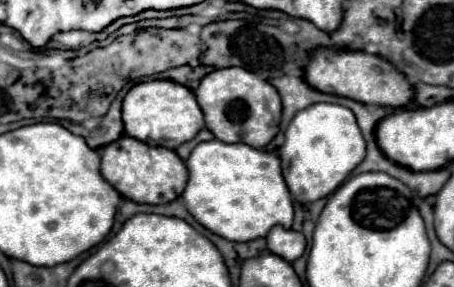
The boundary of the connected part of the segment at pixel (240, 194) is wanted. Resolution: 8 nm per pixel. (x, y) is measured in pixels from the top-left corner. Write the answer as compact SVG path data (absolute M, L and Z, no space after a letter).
M209 140L197 144L185 164L189 180L181 198L189 214L213 234L233 242L249 242L267 236L275 224L291 228L293 200L275 152L251 148L243 142L225 144Z

